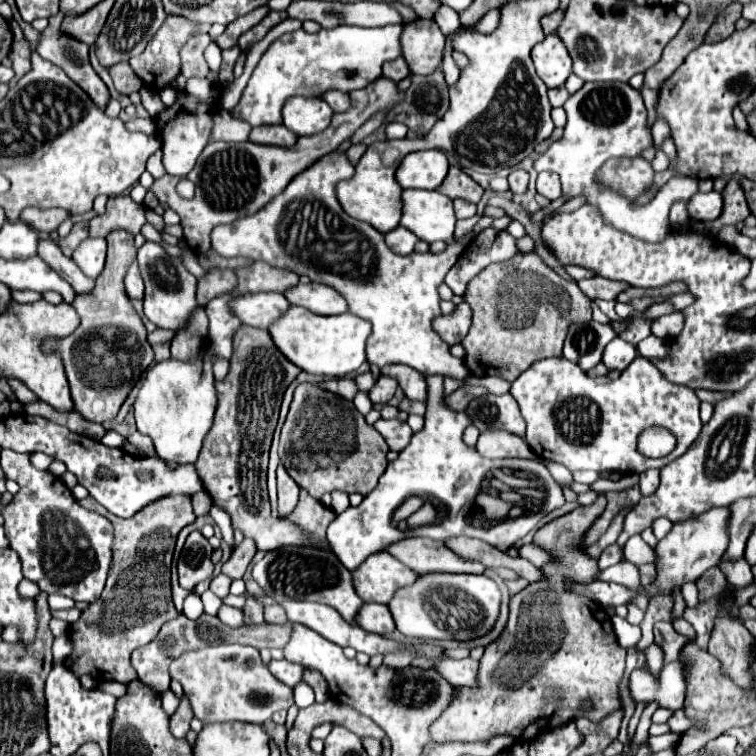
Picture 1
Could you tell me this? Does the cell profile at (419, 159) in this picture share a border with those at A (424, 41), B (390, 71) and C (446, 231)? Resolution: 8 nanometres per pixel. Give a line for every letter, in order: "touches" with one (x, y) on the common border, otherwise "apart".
A: apart
B: apart
C: touches (419, 188)

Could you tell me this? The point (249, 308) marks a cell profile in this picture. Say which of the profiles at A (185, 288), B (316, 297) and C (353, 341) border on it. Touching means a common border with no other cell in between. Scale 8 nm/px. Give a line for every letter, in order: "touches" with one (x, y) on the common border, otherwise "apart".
A: apart
B: touches (286, 298)
C: touches (279, 315)

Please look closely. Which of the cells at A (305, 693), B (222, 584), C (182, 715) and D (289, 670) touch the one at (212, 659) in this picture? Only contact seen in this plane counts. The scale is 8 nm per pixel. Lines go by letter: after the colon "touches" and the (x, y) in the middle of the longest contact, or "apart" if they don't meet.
A: touches (293, 694)
B: apart
C: touches (189, 704)
D: touches (276, 677)

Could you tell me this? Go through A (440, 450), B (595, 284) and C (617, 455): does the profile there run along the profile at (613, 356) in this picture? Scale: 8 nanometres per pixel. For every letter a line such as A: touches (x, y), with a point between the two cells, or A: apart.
A: apart
B: apart
C: touches (629, 363)

